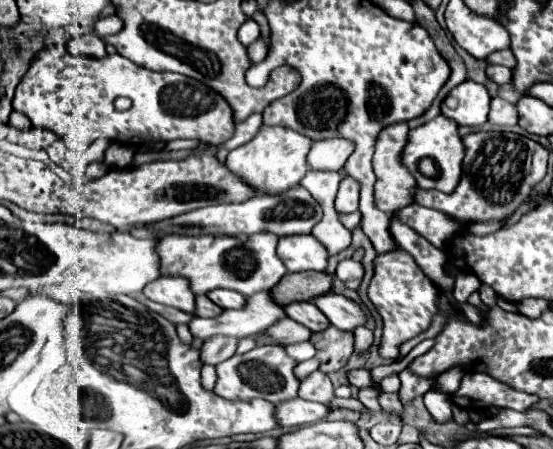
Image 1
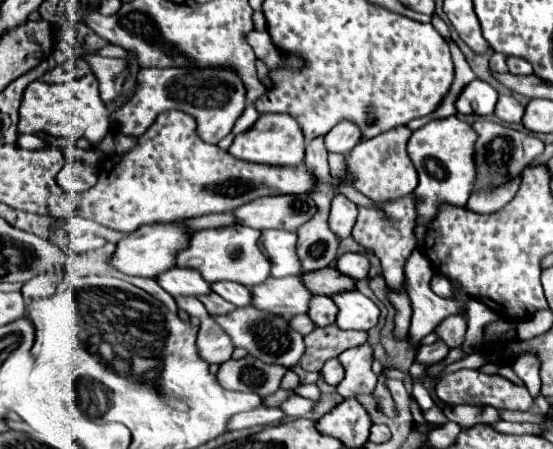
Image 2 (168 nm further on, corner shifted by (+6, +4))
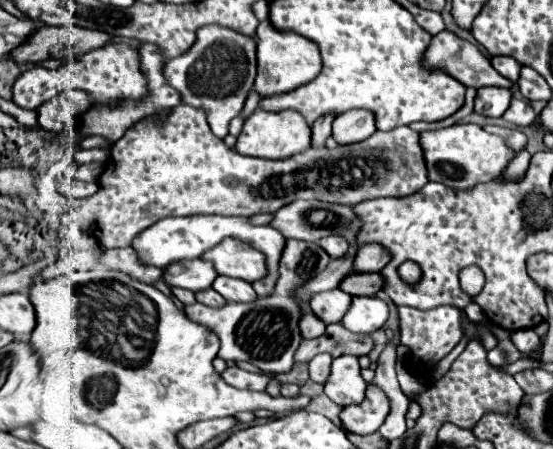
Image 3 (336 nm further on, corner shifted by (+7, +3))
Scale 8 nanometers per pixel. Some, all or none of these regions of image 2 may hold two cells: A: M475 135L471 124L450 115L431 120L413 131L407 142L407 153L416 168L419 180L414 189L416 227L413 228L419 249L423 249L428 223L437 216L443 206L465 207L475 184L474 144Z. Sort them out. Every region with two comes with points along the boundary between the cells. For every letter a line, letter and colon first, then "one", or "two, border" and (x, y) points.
A: one

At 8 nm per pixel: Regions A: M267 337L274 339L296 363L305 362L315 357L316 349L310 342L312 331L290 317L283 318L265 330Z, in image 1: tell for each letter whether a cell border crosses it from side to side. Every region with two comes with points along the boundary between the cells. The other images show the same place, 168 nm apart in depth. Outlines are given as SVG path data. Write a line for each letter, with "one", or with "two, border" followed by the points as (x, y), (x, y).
A: two, border (309, 341), (304, 340), (282, 345)

